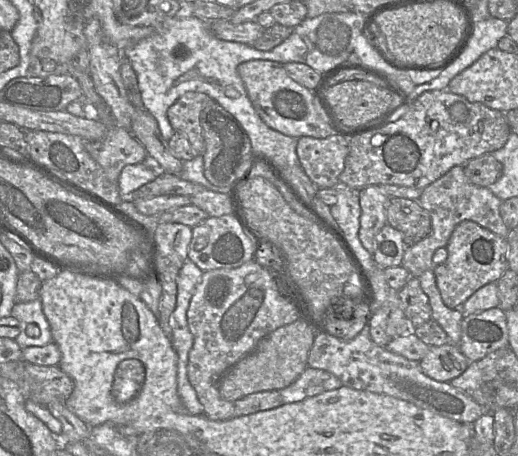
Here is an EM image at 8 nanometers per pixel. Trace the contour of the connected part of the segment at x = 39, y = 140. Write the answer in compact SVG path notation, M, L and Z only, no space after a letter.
M32 129L24 130L24 136L29 146L28 157L41 168L115 206L123 201L118 183L113 183L106 177L101 166L86 151L85 141L79 136Z

